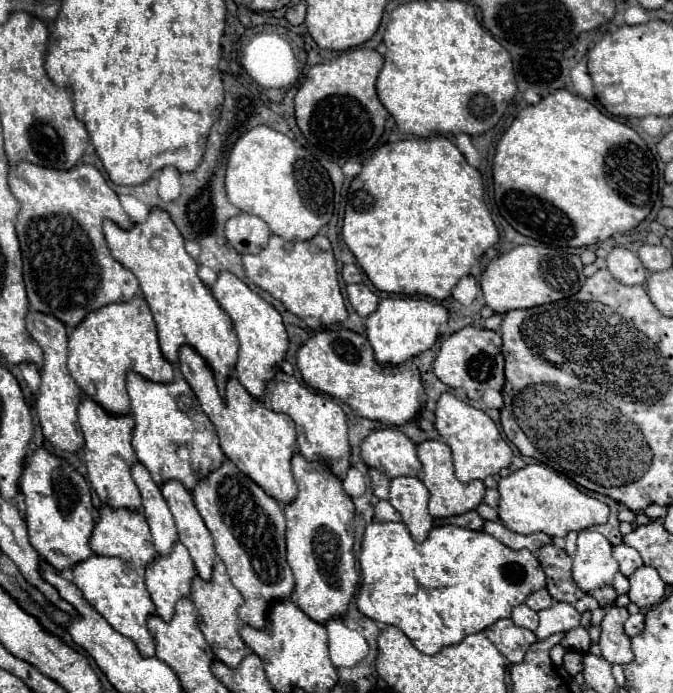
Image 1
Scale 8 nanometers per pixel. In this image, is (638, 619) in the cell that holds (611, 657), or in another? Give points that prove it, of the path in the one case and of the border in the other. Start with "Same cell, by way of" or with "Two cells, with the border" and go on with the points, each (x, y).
Two cells, with the border (631, 614), (628, 617), (628, 619), (626, 619), (626, 622), (623, 626), (624, 633), (626, 633), (626, 635), (629, 638), (631, 638)

